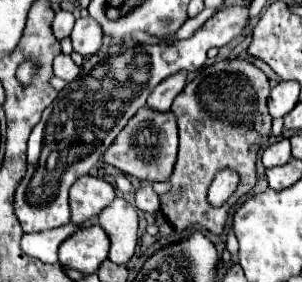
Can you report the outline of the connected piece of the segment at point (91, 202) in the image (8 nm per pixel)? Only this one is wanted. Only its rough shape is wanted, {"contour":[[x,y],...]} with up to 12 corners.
{"contour":[[84,175],[70,187],[72,223],[82,225],[114,201],[114,187]]}

